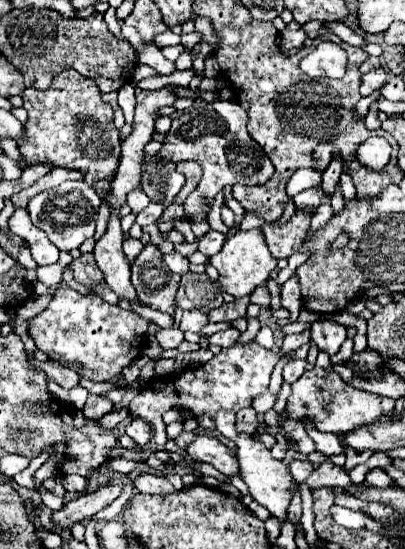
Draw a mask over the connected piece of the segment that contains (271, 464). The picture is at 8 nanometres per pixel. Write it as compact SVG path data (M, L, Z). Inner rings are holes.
M218 412L214 414L214 426L218 432L222 432L226 438L234 440L236 446L238 446L238 464L240 464L240 470L242 470L242 480L246 482L252 498L266 506L270 510L270 514L274 518L278 518L280 522L286 522L288 520L288 506L290 506L290 500L292 500L292 474L290 474L290 468L280 462L280 460L274 460L270 456L270 450L264 448L262 442L254 440L254 436L242 436L234 430L234 414L232 412Z

